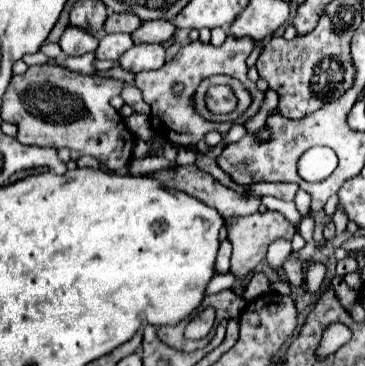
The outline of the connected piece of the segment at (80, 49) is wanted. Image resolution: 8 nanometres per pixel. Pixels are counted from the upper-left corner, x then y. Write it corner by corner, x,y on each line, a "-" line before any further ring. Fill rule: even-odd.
67,26
61,40
59,40
59,46
61,50
67,54
67,56
83,56
87,52
95,52
97,50
97,38
77,26

